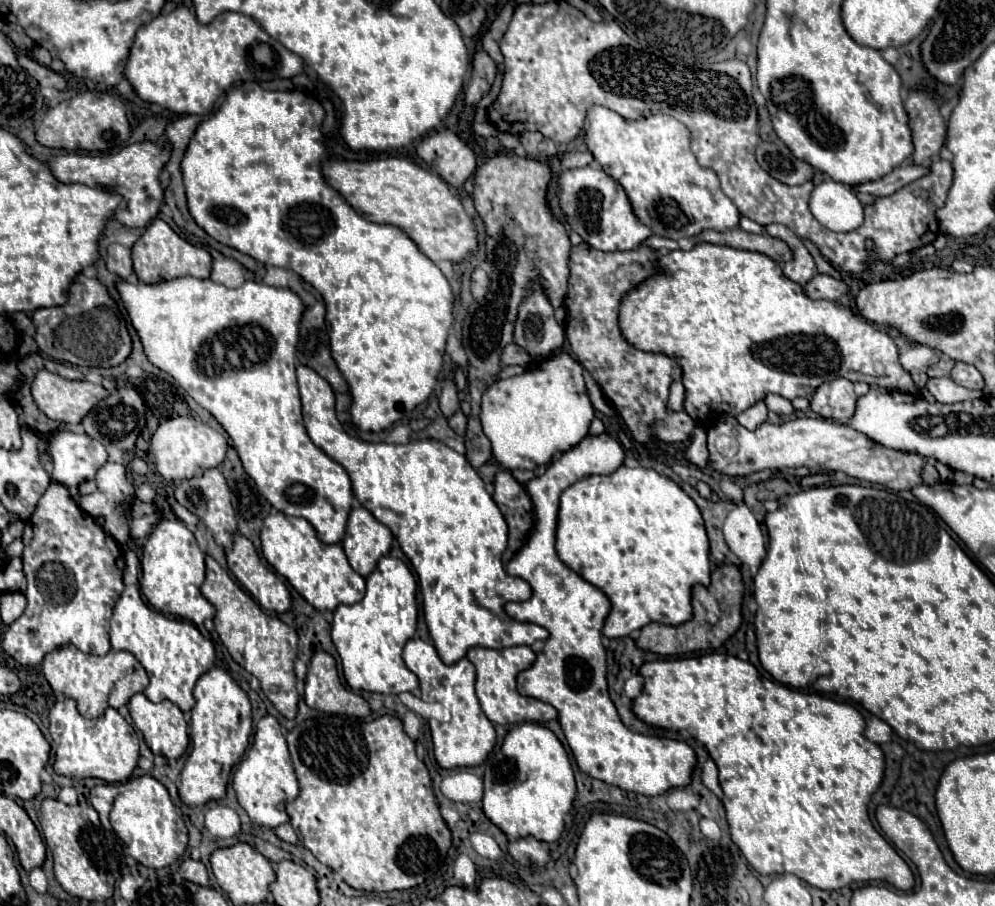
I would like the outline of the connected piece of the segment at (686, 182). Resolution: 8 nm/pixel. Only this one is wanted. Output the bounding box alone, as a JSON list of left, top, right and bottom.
[585,106,741,240]

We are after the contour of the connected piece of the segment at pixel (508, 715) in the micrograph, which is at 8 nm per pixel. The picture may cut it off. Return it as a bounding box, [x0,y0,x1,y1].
[467,646,557,724]

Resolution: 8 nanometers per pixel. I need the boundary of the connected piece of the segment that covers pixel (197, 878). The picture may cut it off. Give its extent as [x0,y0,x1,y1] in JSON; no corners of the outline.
[181,860,209,886]

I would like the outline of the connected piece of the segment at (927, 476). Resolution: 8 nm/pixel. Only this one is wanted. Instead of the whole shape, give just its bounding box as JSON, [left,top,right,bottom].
[921,462,939,484]

